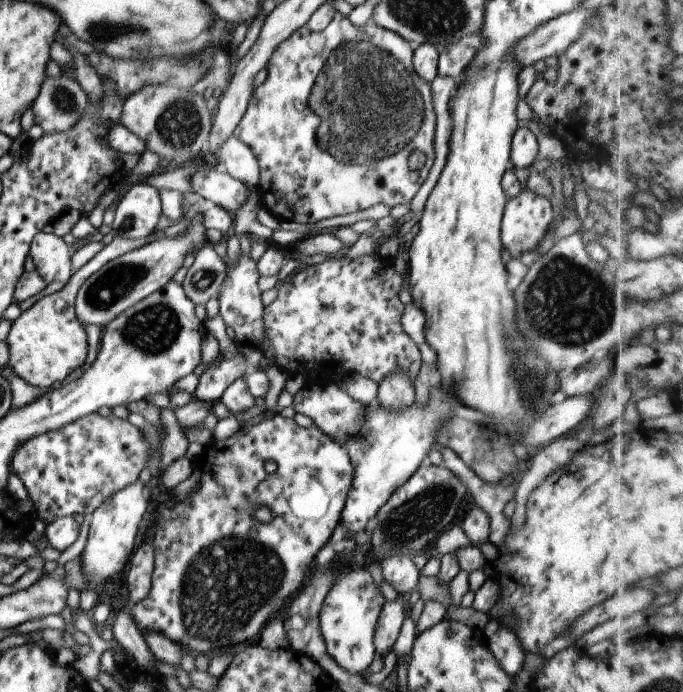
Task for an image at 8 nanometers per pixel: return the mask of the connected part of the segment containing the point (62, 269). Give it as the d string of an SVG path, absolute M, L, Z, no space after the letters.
M41 231L34 236L30 256L40 278L50 284L54 281L66 284L73 274L71 268L72 248L54 234Z

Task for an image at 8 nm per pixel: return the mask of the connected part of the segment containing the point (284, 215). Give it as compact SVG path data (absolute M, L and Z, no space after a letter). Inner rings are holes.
M340 12L334 14L330 24L322 32L310 32L306 25L302 26L302 28L292 32L290 38L284 40L274 50L270 60L268 60L268 64L266 64L268 76L266 76L264 83L260 84L252 92L246 113L242 116L242 120L240 120L233 133L235 137L252 150L252 153L258 160L260 178L258 178L257 194L261 208L264 208L267 213L280 223L316 224L320 220L358 213L378 204L384 204L384 206L388 206L390 209L397 205L408 206L411 204L412 199L426 181L433 167L435 160L434 134L437 122L437 116L432 103L431 83L426 82L424 78L420 78L414 71L414 52L412 46L403 37L400 37L393 31L377 26L372 19L364 26L354 26L348 16L342 16ZM338 132L340 132L340 138L338 140L330 140L330 134L336 136ZM316 140L318 140L320 148L324 148L326 152L322 152L318 148ZM414 151L422 152L426 156L426 164L424 164L422 169L411 170L408 165L408 159Z

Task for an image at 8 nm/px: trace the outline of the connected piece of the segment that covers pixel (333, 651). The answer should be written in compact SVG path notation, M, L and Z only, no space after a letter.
M362 568L341 574L328 592L318 616L320 632L328 655L346 672L363 674L374 661L374 636L385 602L374 578Z

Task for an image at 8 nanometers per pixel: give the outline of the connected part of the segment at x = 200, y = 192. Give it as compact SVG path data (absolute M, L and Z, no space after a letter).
M208 164L198 166L196 172L192 172L190 184L191 191L198 197L212 201L228 213L236 212L248 196L248 187L240 180L233 178L225 170Z

